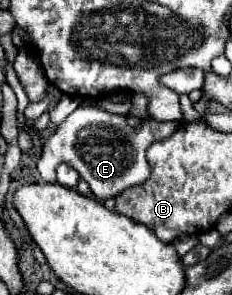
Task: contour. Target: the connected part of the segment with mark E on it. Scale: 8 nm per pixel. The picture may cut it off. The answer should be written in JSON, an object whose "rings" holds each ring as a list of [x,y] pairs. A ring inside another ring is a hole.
{"rings":[[[96,106],[76,108],[72,114],[82,114],[82,120],[68,116],[68,120],[56,128],[56,132],[44,142],[38,170],[44,182],[54,182],[56,168],[66,162],[90,184],[90,190],[98,200],[116,198],[122,190],[144,184],[152,174],[146,150],[178,130],[178,122],[156,122],[150,118],[132,126],[124,114],[112,114]]]}

